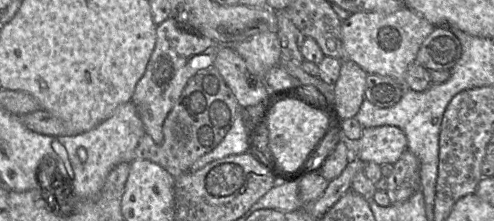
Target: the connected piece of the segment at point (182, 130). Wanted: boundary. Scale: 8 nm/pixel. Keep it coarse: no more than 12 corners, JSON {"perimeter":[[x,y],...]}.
{"perimeter":[[214,66],[189,79],[134,159],[177,178],[221,143],[240,113]]}

